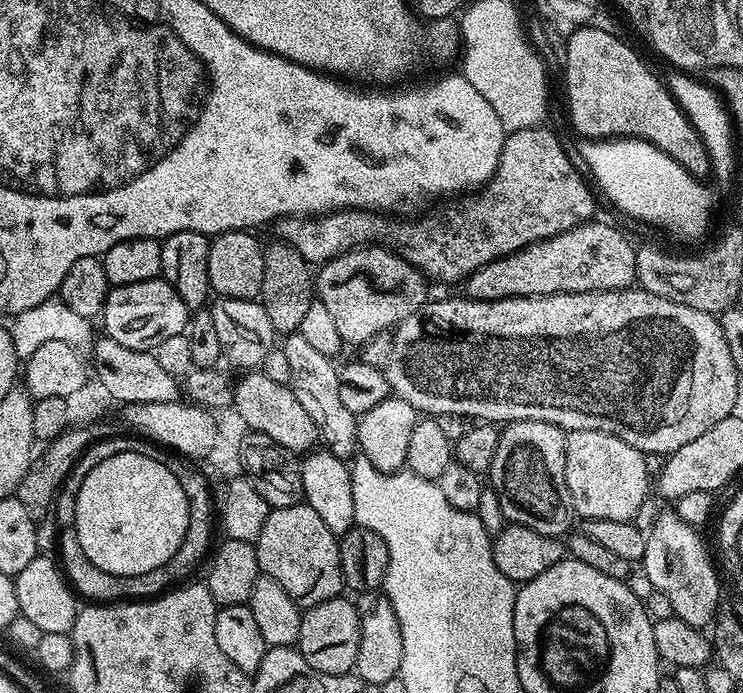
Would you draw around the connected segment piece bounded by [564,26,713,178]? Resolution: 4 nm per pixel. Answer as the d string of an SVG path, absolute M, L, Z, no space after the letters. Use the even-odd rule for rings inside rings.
M587 26L572 32L572 34L567 37L566 42L568 42L568 45L564 48L564 88L568 91L568 112L572 115L573 126L581 132L579 135L590 140L610 140L617 137L627 137L629 140L645 140L645 142L653 144L653 146L662 151L663 154L668 154L670 158L678 162L678 165L684 167L690 175L699 178L708 178L706 176L711 177L713 171L710 154L706 150L706 146L702 142L698 130L688 121L688 115L677 106L676 99L672 97L672 93L666 87L665 81L663 79L659 80L659 78L644 65L643 58L640 57L626 41L622 40L623 38L610 32L607 27L596 27L597 26Z

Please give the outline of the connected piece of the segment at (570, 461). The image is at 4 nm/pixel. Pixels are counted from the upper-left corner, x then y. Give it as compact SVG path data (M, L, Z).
M598 430L568 432L566 446L566 486L570 490L572 511L584 520L612 519L614 522L631 521L640 512L648 496L648 464L645 453L639 452L622 438Z

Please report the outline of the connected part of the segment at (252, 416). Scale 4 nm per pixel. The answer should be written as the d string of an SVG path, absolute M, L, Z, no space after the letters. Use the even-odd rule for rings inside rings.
M248 370L234 384L234 409L244 419L244 428L274 438L278 446L297 454L307 454L317 447L318 433L314 418L306 414L302 402L294 398L291 387L268 378L260 370Z

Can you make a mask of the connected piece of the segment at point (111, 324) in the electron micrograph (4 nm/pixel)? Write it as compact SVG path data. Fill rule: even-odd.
M157 278L109 287L104 303L103 331L124 347L155 350L162 338L174 338L187 329L190 309L165 280Z

